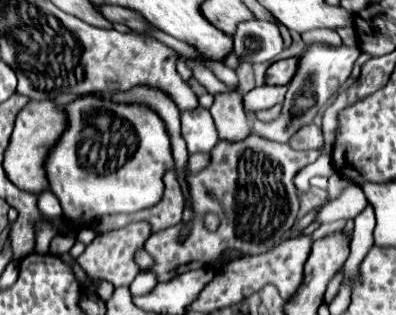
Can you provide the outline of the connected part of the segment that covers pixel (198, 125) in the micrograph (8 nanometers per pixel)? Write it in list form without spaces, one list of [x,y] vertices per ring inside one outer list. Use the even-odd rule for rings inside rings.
[[[198,107],[194,111],[184,111],[180,115],[182,137],[188,145],[188,153],[210,151],[218,143],[218,133],[208,109]]]

